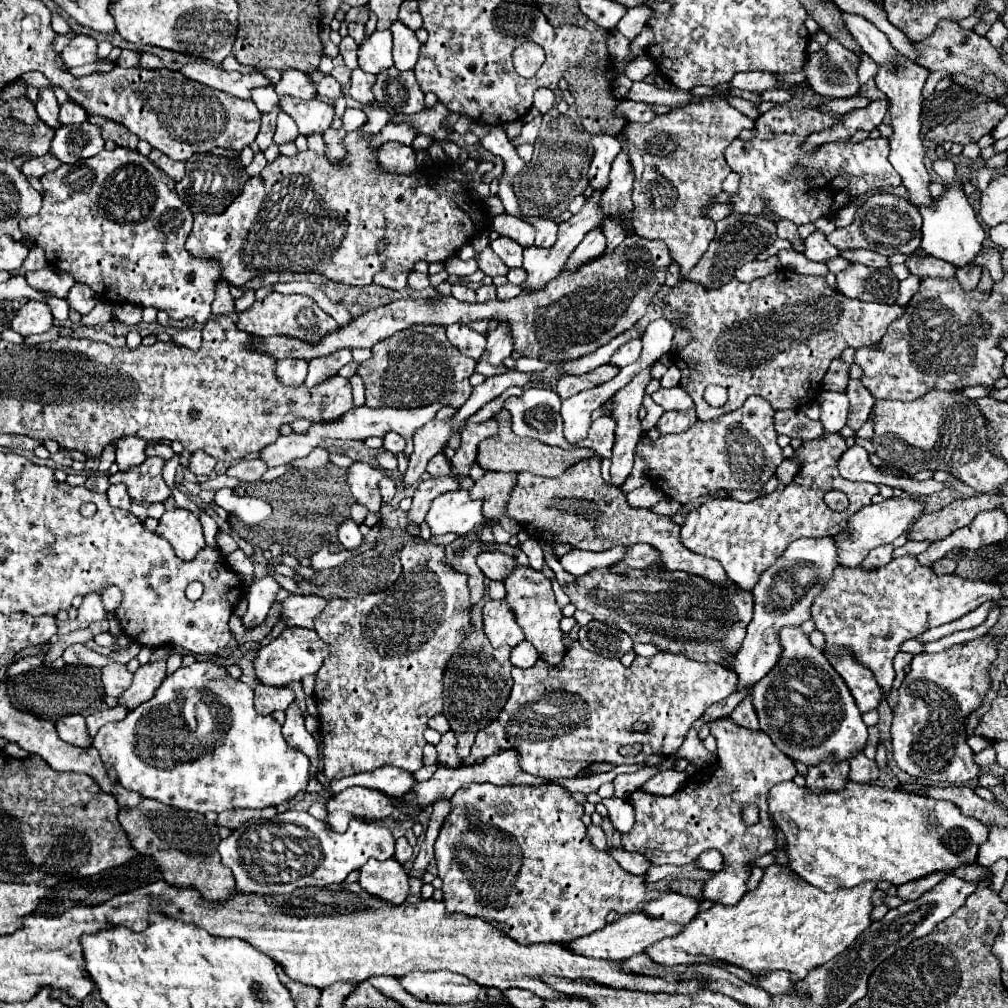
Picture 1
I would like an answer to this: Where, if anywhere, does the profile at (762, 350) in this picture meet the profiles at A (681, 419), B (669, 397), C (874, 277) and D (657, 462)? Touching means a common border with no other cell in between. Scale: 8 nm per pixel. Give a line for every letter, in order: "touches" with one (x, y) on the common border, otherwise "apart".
A: touches (696, 412)
B: touches (687, 393)
C: touches (862, 300)
D: touches (740, 406)

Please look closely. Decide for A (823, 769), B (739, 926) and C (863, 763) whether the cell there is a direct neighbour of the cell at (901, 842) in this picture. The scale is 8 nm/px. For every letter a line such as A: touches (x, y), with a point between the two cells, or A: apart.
A: touches (825, 789)
B: touches (823, 889)
C: touches (860, 782)

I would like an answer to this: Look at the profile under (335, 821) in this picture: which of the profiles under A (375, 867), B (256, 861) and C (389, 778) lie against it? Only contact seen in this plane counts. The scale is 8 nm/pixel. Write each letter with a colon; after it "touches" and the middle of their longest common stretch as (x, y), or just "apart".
A: apart
B: touches (348, 824)
C: touches (368, 787)

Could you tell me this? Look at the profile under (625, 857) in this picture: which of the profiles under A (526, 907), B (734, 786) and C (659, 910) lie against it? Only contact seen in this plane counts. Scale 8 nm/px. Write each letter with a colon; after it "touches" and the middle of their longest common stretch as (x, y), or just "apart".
A: touches (622, 866)
B: touches (640, 853)
C: apart

